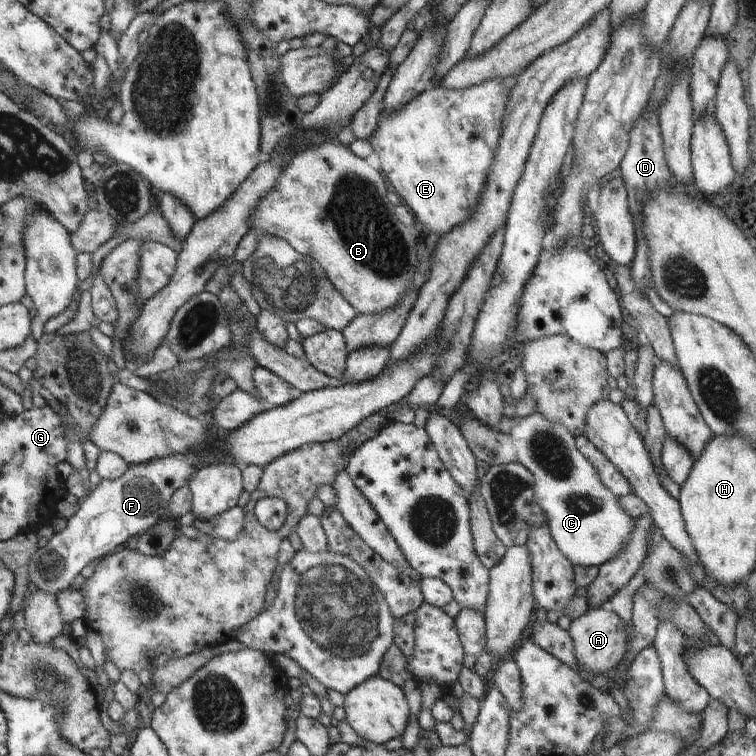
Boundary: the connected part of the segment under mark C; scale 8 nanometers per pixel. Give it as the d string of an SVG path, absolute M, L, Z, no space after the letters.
M534 412L526 418L515 418L509 436L514 442L518 463L534 476L536 504L546 512L550 535L560 553L573 566L594 567L602 566L608 560L612 560L616 554L621 554L630 540L630 534L634 532L634 528L632 528L634 519L620 510L619 496L614 496L610 490L606 490L606 486L602 486L594 466L578 452L575 437L564 426L542 418L542 414L538 414L538 412Z

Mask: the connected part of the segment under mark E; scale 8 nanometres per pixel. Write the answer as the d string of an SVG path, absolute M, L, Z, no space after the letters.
M506 79L487 80L484 84L469 86L467 89L456 90L447 89L438 86L429 86L424 89L418 96L415 96L407 105L401 106L395 113L382 110L378 119L378 124L373 135L369 138L373 152L378 154L381 162L381 170L387 175L392 186L396 189L400 200L408 206L408 208L416 214L416 218L422 222L422 231L430 238L438 238L438 236L446 234L449 230L456 228L465 220L468 220L475 211L478 195L481 193L482 187L485 185L487 174L489 173L491 164L494 160L495 150L498 146L498 140L501 137L502 117L505 113L506 105L509 102L509 90L512 89L506 84Z

